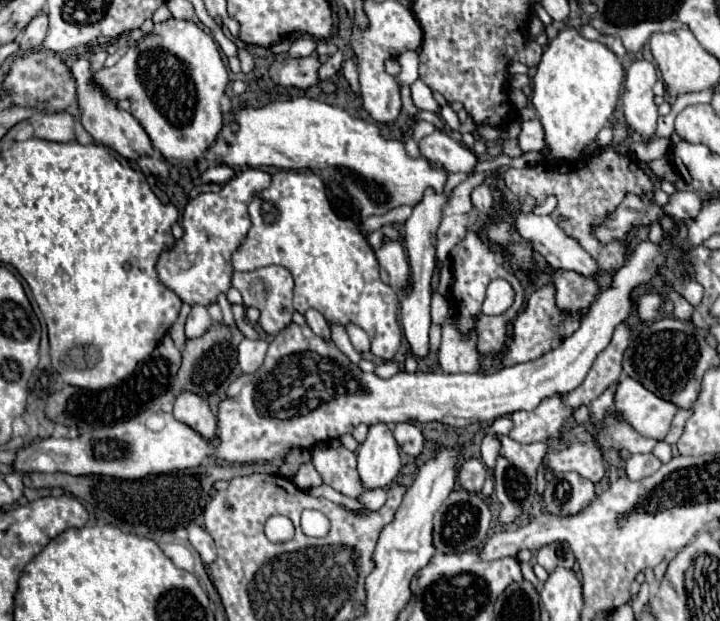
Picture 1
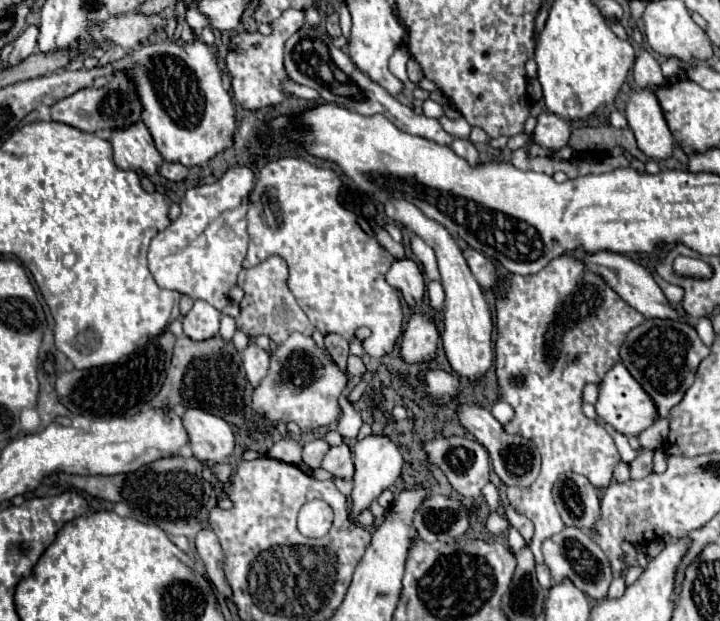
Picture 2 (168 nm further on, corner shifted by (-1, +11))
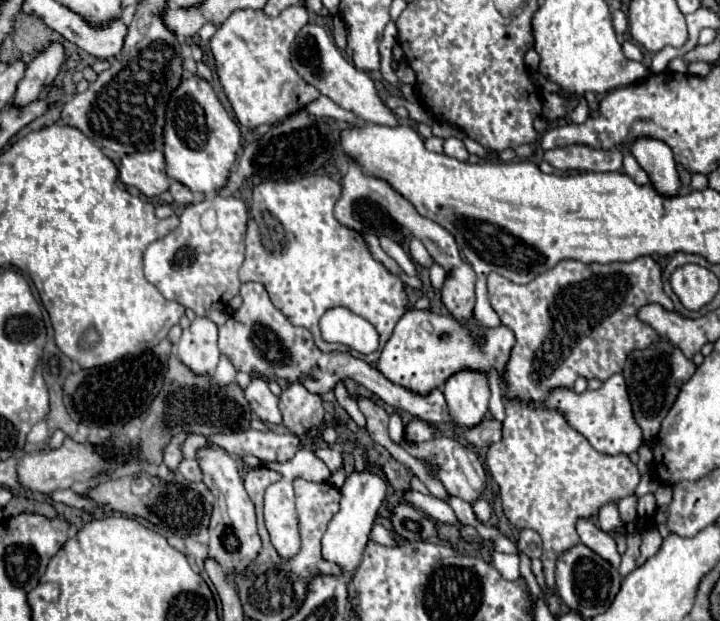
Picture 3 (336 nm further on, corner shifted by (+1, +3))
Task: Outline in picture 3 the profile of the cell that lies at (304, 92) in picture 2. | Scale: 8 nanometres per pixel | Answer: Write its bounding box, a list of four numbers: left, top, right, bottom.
[306,96,360,126]

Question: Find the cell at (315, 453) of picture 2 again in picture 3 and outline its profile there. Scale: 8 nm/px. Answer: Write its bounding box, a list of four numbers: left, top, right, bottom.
[316,448,342,472]

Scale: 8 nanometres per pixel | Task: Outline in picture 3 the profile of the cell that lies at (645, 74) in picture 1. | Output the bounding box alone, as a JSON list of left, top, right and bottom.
[630,138,680,196]

